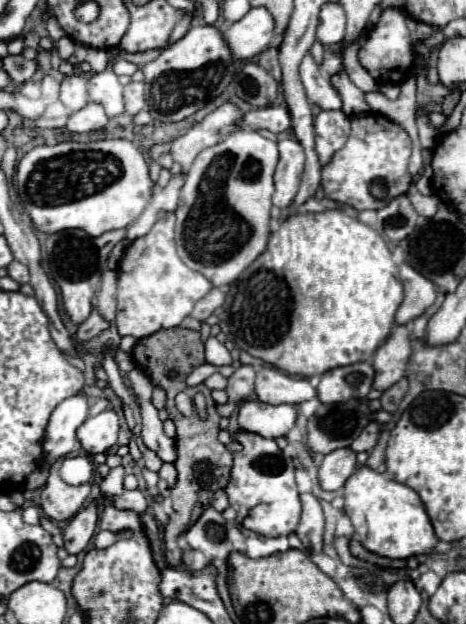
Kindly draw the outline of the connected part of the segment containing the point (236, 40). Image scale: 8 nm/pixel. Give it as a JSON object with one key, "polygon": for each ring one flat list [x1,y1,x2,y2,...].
{"polygon":[[254,6,244,18,230,24,224,34,234,58,252,58,264,52,264,48,268,48,274,40,274,16,268,8]]}

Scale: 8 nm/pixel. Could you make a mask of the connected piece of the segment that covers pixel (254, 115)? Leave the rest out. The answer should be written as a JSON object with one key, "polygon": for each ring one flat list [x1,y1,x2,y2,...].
{"polygon":[[286,106,256,108,250,112,244,112,244,116,236,122,236,126,250,128,250,130,270,130,274,134,280,134,290,128,290,114]]}

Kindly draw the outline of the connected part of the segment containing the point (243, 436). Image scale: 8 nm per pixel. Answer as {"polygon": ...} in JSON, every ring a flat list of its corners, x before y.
{"polygon":[[240,432,232,436,242,442,242,450,234,452,234,466,230,472,230,482,226,486,230,506,238,512,236,522,248,530,262,536,288,536,296,530,302,512,300,496,294,480,294,464,286,460,274,440,262,438,252,432]]}

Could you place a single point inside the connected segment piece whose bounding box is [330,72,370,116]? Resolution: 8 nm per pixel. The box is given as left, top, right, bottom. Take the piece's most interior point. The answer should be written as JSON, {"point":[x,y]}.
{"point":[353,103]}

